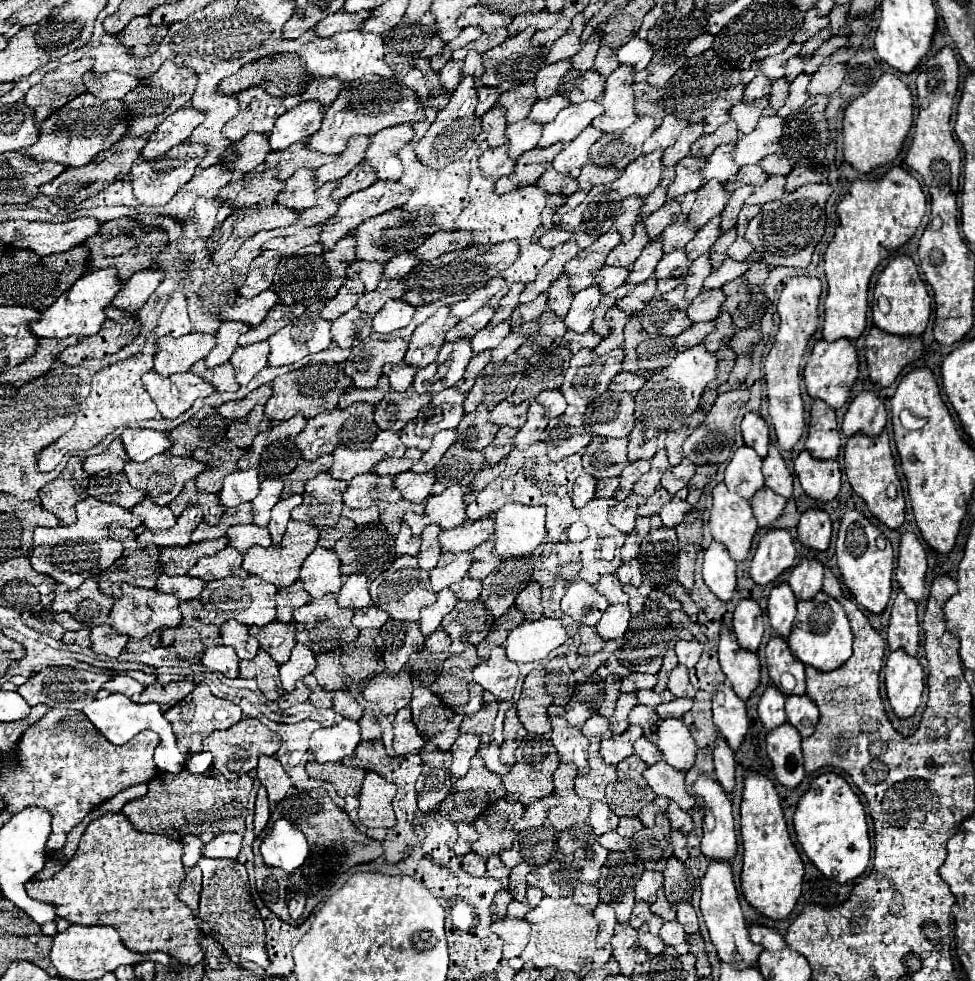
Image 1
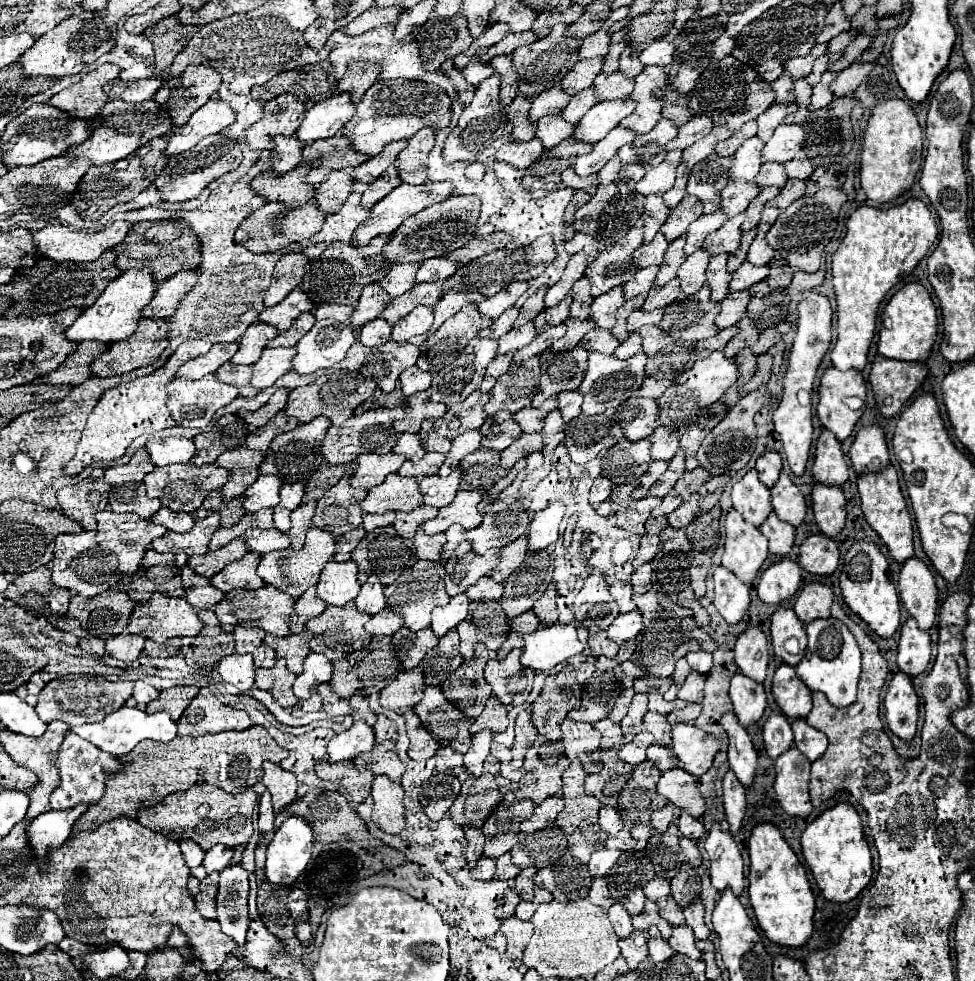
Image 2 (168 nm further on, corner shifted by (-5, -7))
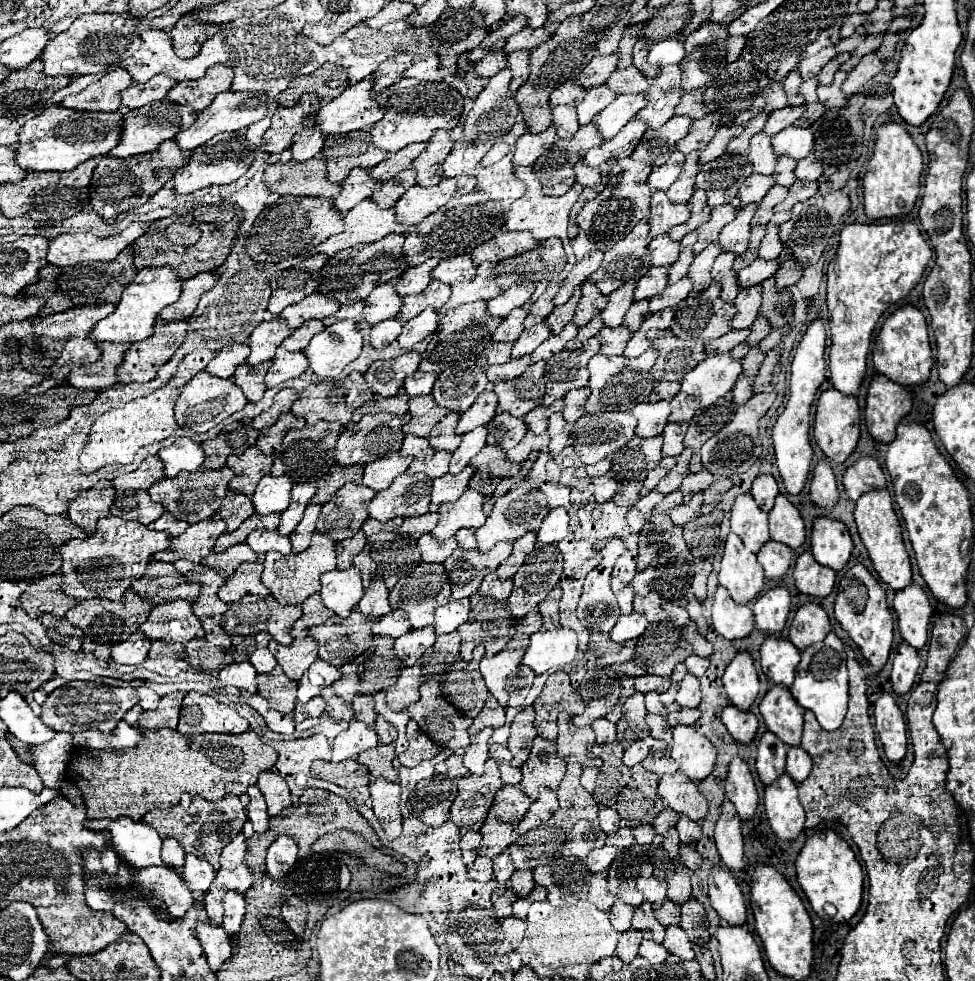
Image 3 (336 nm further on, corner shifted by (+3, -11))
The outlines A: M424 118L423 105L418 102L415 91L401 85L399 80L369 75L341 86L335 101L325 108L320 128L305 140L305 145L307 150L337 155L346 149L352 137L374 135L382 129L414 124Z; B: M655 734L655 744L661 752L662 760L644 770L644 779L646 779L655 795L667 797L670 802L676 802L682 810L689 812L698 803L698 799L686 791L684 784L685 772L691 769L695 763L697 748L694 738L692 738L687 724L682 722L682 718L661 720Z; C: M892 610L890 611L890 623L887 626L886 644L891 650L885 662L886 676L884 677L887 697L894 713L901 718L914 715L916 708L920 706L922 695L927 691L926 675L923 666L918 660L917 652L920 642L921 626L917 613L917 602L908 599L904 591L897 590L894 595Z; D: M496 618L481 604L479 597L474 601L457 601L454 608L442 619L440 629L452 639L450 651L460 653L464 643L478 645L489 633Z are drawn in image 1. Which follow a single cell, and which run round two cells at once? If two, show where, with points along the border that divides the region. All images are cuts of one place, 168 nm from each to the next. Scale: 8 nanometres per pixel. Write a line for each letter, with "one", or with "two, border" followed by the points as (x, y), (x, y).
A: one
B: two, border (662, 760), (673, 766), (684, 772)
C: two, border (891, 651), (901, 646), (909, 654), (916, 656)
D: one

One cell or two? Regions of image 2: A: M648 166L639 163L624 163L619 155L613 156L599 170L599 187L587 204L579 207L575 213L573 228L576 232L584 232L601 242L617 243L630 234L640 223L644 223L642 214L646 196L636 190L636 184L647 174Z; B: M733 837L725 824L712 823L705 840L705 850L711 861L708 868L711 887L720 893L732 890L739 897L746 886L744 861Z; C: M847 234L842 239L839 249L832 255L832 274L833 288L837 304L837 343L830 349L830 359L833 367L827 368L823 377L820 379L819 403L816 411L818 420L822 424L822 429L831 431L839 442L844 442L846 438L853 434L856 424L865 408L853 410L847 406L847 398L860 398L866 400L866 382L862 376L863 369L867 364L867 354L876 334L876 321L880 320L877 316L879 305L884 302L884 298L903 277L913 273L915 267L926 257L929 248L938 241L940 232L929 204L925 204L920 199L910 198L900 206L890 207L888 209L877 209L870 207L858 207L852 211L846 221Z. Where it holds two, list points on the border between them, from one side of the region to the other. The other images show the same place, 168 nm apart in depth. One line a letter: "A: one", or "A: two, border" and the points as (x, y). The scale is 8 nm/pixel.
A: one
B: one
C: two, border (833, 367), (841, 370), (854, 368), (860, 371)

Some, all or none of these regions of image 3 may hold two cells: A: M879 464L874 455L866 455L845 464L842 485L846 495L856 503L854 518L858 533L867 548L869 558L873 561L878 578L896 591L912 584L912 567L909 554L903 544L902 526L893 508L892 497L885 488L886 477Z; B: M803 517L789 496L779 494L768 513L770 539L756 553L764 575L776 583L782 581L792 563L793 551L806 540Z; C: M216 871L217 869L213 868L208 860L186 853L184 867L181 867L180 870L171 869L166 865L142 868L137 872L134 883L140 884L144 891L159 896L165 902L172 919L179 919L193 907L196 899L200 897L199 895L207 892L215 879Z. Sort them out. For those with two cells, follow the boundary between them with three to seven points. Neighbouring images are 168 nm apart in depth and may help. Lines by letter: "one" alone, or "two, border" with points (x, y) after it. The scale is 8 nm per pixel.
A: two, border (884, 488), (869, 489), (856, 502)
B: two, border (770, 539), (781, 541), (793, 550)
C: two, border (179, 870), (179, 875), (187, 886), (193, 892), (199, 894)

